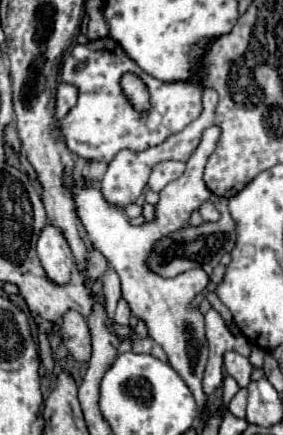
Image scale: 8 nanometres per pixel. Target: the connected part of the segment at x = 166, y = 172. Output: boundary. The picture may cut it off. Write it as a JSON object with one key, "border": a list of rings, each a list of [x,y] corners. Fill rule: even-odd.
{"border":[[[161,161],[161,163],[157,163],[151,171],[151,177],[149,177],[149,189],[159,193],[167,183],[179,179],[179,175],[183,175],[183,171],[185,171],[183,161]]]}

